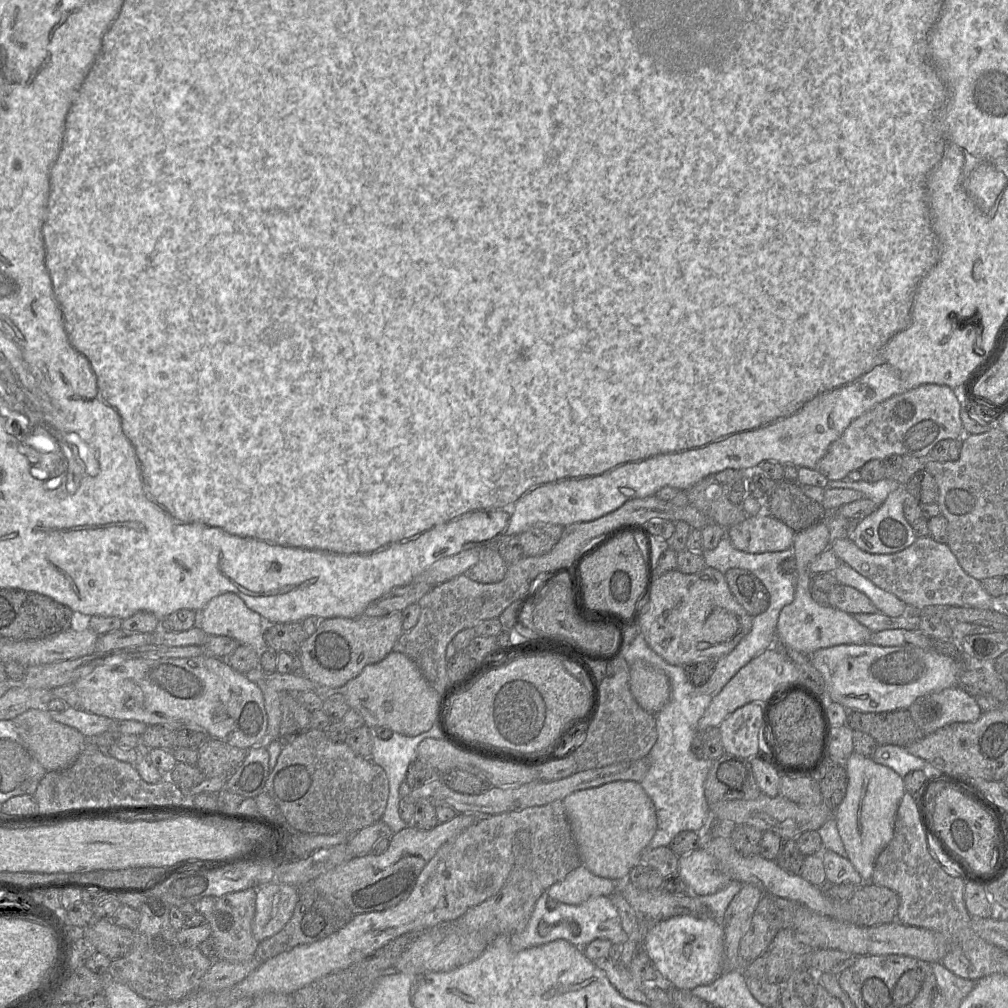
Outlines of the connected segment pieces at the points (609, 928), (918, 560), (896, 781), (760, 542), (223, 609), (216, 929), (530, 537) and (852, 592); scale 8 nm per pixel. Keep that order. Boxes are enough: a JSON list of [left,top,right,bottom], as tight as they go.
[[509,893,627,952],[830,535,996,610],[834,752,906,882],[726,513,795,553],[200,592,268,657],[207,888,259,962],[519,524,564,556],[827,584,878,614]]

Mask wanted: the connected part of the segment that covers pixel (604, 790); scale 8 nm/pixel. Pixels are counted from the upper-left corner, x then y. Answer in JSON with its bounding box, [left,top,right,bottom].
[563,781,657,880]

